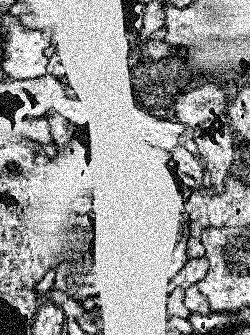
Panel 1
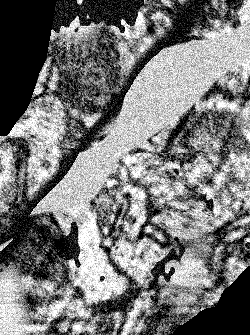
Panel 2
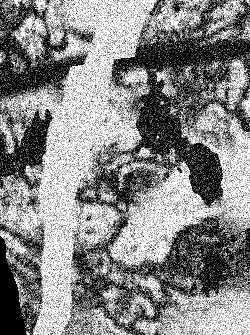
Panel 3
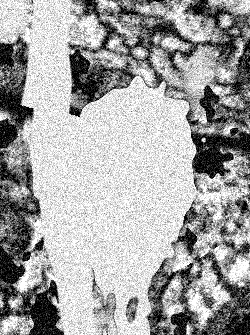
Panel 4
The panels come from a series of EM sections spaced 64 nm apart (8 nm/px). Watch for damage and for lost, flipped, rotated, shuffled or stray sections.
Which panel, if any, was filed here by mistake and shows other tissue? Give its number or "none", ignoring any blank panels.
none

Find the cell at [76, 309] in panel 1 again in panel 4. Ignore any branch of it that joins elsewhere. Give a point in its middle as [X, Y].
[208, 297]

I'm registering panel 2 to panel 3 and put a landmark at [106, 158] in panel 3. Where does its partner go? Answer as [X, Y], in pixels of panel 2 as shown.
[148, 195]

